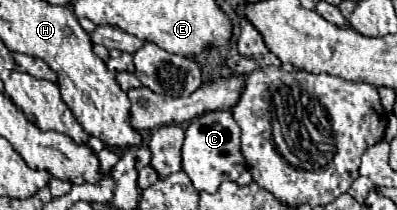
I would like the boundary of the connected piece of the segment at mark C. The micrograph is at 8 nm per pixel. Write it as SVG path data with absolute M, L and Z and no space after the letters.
M211 111L195 117L185 129L183 143L183 171L193 181L197 191L215 193L223 181L237 181L245 169L245 159L239 147L241 129L229 111Z

